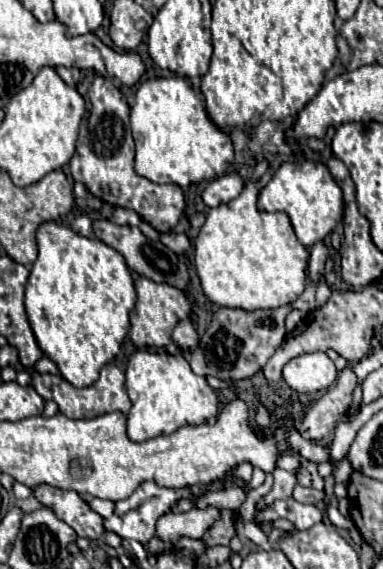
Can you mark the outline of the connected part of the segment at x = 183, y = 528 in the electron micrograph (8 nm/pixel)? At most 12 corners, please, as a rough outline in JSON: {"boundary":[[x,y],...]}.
{"boundary":[[214,505],[168,513],[156,535],[176,543],[182,535],[200,539],[218,521]]}

